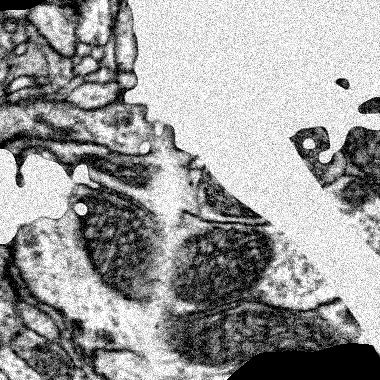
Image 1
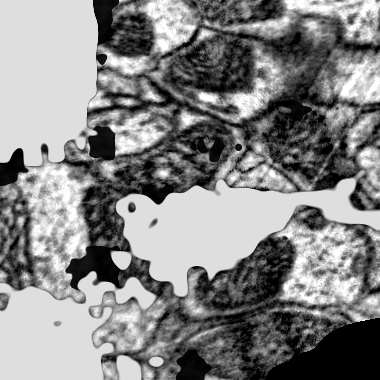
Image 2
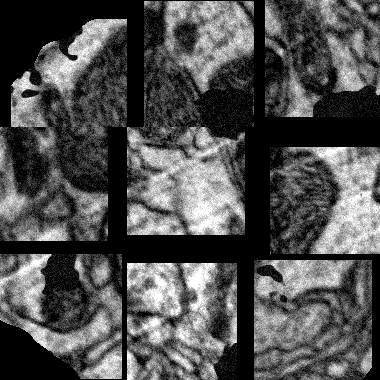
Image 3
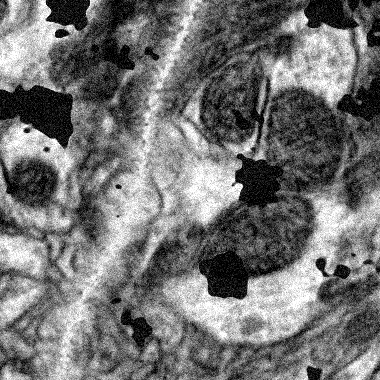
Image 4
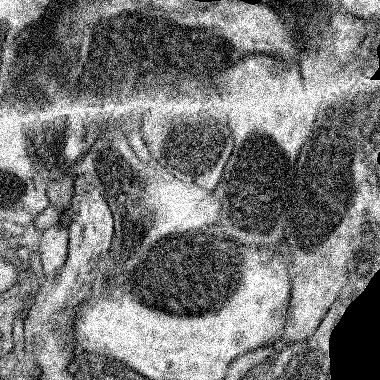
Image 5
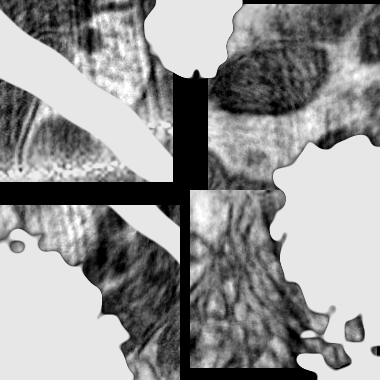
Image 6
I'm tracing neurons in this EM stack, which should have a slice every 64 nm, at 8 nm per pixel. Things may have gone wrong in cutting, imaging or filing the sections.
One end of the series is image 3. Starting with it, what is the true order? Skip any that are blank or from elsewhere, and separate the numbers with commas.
3, 6, 4, 1, 5, 2

